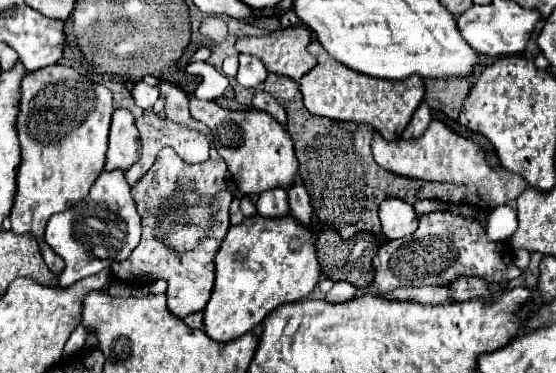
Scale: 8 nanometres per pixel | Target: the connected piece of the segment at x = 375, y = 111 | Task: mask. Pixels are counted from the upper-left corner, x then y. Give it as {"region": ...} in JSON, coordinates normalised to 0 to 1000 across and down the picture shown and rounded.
{"region":[[[570,110],[556,121],[556,142],[570,153],[570,174],[549,206],[541,206],[538,228],[545,249],[545,276],[559,308],[592,314],[606,324],[664,330],[692,373],[714,373],[721,351],[732,340],[754,276],[761,271],[764,228],[754,201],[739,201],[728,217],[700,217],[649,201],[599,158]]]}

